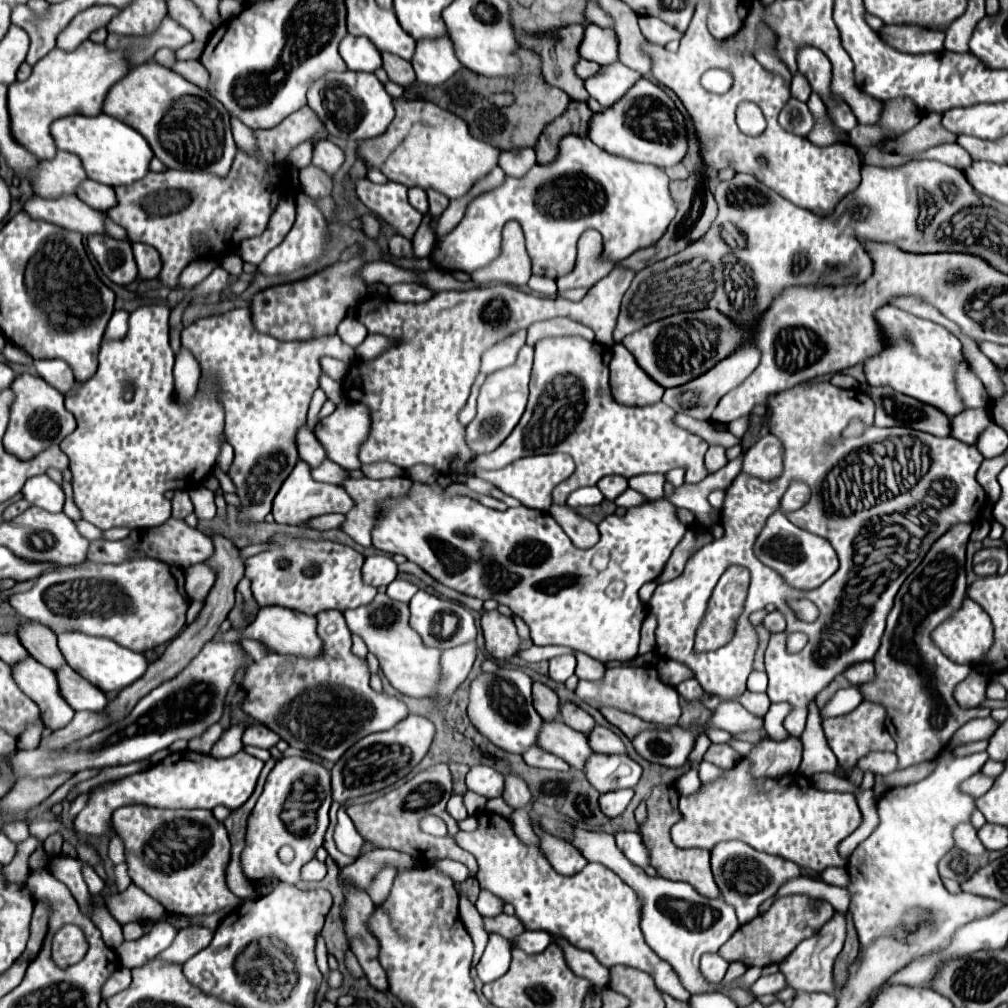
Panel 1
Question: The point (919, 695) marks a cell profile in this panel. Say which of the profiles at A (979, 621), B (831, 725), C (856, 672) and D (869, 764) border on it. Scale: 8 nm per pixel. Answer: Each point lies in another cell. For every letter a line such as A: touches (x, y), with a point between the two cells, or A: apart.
A: touches (939, 647)
B: touches (878, 705)
C: touches (872, 678)
D: touches (897, 760)

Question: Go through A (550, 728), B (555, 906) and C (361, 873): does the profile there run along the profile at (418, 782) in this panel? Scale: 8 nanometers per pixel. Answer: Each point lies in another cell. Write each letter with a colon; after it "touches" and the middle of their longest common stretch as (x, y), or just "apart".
A: apart
B: touches (466, 851)
C: touches (393, 849)

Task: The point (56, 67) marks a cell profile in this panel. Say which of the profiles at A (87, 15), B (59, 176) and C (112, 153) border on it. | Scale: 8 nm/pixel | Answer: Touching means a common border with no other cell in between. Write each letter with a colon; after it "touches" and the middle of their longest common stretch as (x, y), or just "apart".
A: touches (73, 49)
B: touches (50, 158)
C: touches (63, 117)

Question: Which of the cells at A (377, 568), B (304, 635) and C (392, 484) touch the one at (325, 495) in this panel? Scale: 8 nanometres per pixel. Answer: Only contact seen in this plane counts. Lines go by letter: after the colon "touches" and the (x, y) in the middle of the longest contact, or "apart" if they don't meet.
A: apart
B: apart
C: touches (350, 497)

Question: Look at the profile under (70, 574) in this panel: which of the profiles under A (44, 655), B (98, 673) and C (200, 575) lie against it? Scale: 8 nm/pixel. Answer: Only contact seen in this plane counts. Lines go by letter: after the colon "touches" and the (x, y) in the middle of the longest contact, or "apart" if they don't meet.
A: touches (43, 624)
B: touches (104, 637)
C: touches (184, 588)

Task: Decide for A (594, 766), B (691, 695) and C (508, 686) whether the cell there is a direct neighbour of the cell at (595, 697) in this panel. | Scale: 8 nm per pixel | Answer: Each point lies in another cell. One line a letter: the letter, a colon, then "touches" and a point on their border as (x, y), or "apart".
A: apart
B: touches (677, 692)
C: apart

